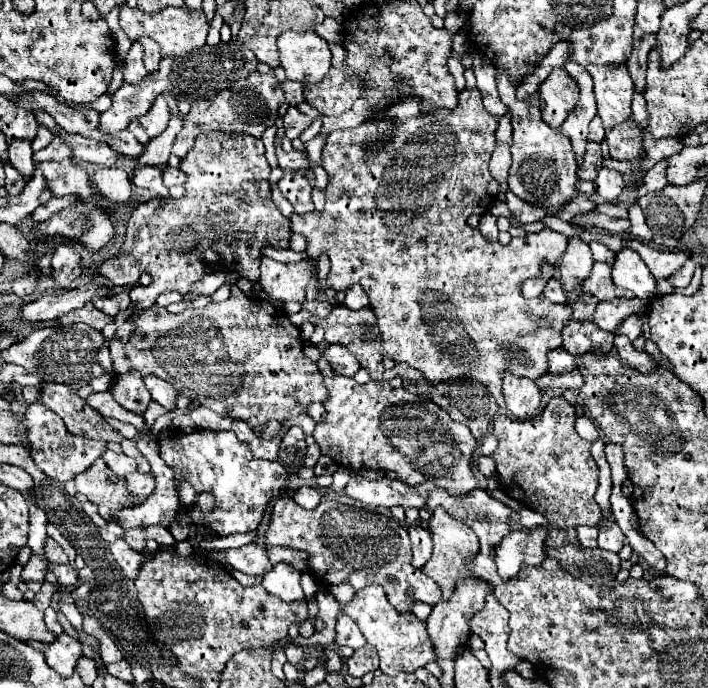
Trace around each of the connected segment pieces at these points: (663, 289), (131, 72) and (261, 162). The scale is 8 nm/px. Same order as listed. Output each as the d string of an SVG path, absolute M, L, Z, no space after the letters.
M635 239L627 240L626 247L637 249L639 255L645 259L645 265L651 269L651 273L657 281L657 295L675 293L675 287L669 283L669 277L687 261L685 253L655 251L649 245Z
M133 43L127 57L125 57L125 71L123 71L123 79L127 83L141 83L145 79L147 71L143 65L143 47L141 43Z
M239 131L201 133L179 169L187 175L185 195L175 201L141 203L131 213L121 253L99 267L99 273L119 287L139 281L141 273L153 277L149 287L131 289L135 311L153 305L165 291L189 293L193 283L213 271L237 271L243 279L257 283L261 249L289 249L289 219L279 213L271 199L271 185L265 180L271 167L261 139Z

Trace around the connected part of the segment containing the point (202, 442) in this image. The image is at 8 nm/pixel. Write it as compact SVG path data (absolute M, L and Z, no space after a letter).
M175 429L167 439L159 440L158 445L161 459L175 473L175 487L179 487L179 479L185 479L193 485L197 495L213 493L215 503L209 513L203 513L197 501L181 505L181 513L187 513L195 525L209 527L219 537L253 531L261 523L267 505L289 491L287 467L275 461L257 459L251 453L251 447L239 441L233 431L199 429L193 435L187 435Z

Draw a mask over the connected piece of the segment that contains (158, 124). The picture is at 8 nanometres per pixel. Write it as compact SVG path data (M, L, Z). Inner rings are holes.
M157 99L153 103L153 107L149 109L149 113L145 117L139 119L143 127L149 129L149 135L157 135L161 133L165 127L167 127L167 121L169 121L169 107L165 103L165 99Z

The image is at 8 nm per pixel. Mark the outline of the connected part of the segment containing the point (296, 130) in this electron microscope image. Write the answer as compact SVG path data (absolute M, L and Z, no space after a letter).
M289 107L287 115L283 117L283 127L285 127L285 137L287 139L297 139L301 135L301 131L305 131L311 125L311 119L307 115L303 115L297 107Z

